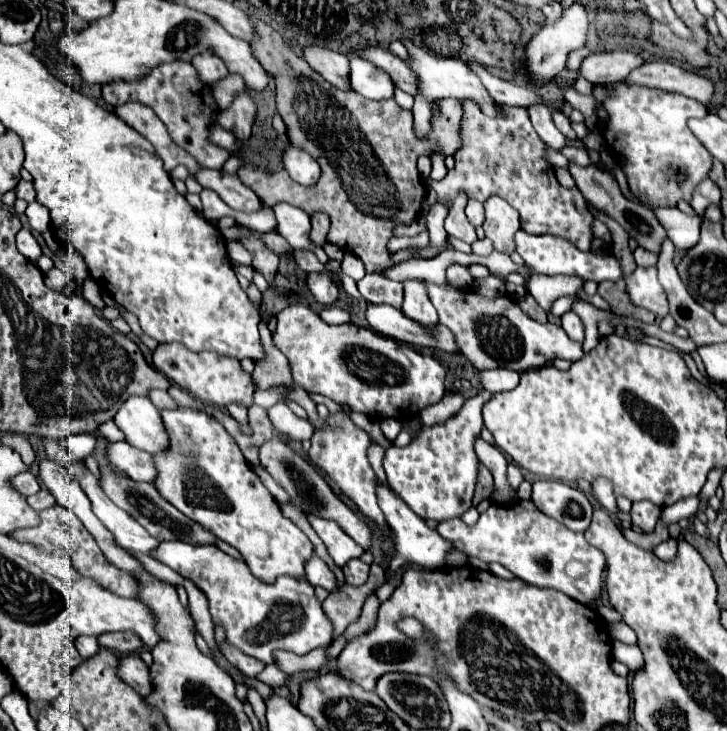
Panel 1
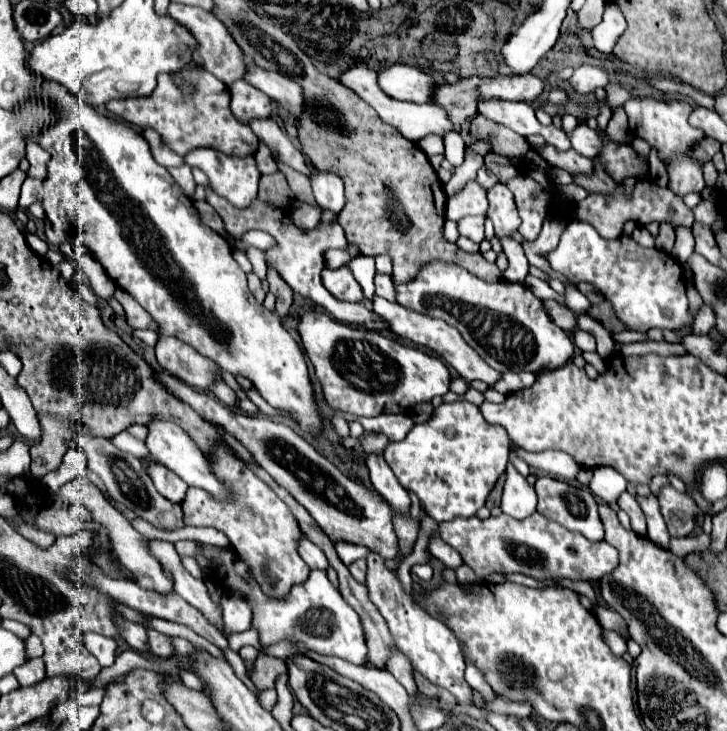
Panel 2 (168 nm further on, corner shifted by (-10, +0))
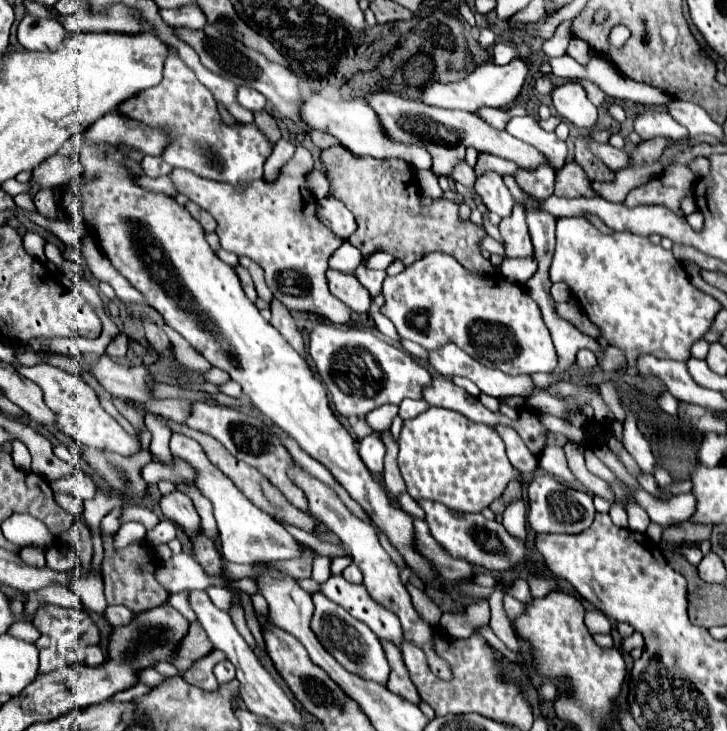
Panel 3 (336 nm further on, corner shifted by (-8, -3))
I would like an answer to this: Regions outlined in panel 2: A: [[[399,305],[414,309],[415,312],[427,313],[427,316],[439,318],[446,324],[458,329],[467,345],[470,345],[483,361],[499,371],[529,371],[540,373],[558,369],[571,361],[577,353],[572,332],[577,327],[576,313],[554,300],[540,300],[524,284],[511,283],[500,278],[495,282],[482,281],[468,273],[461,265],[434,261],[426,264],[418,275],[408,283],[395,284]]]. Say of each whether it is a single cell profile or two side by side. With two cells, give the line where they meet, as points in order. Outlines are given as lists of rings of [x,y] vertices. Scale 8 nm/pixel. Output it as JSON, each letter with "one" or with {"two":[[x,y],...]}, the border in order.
{"A":{"two":[[543,300],[543,309],[549,317],[562,329],[570,333]]}}

